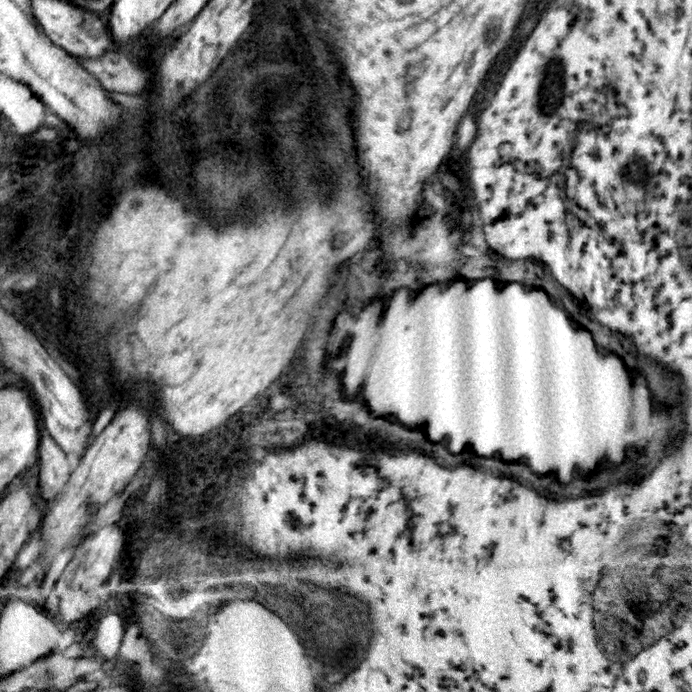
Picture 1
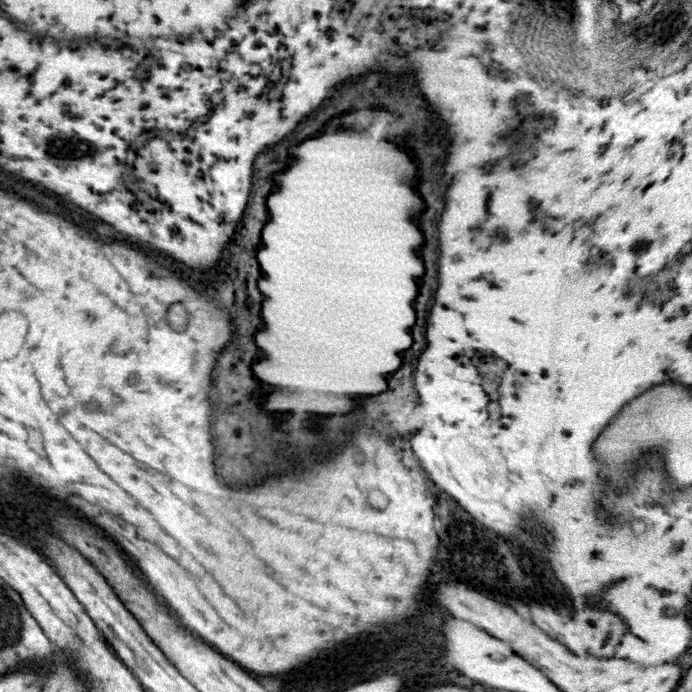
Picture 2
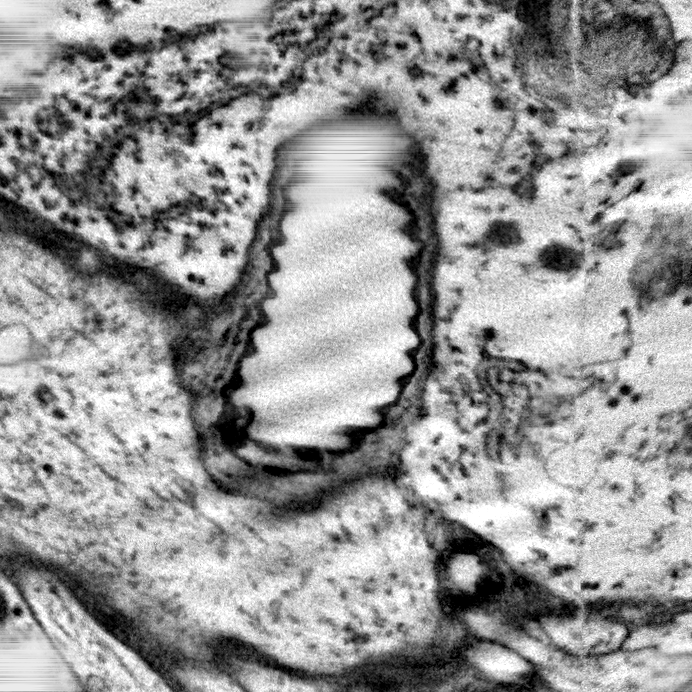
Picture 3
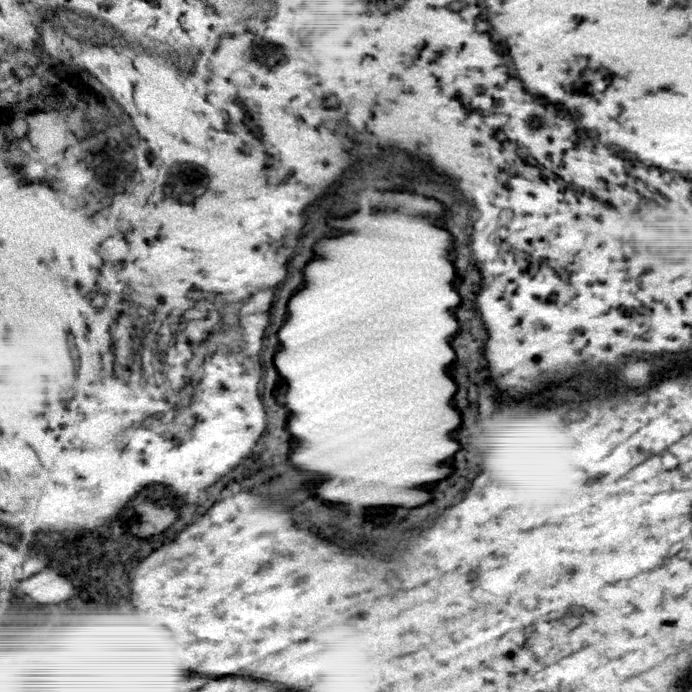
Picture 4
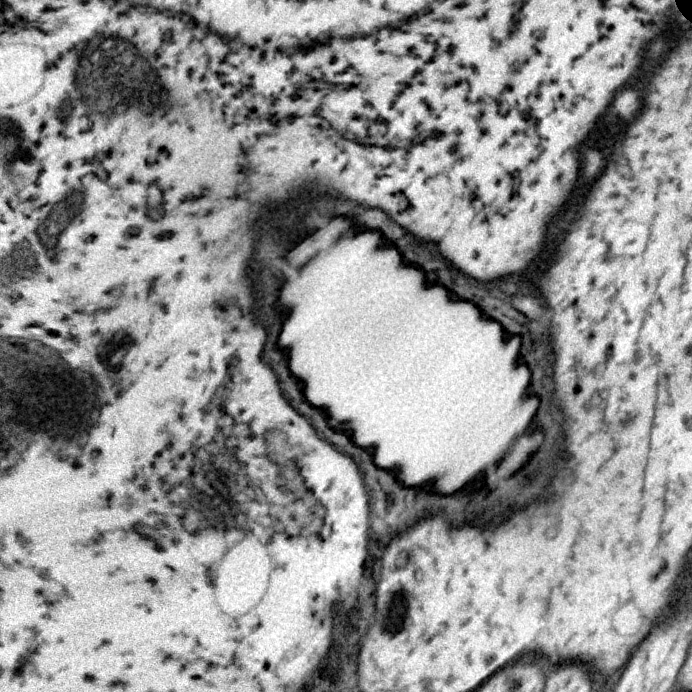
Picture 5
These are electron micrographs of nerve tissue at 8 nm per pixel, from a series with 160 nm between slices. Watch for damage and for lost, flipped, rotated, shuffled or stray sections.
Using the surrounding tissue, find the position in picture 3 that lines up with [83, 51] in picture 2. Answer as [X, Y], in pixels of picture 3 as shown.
[72, 41]

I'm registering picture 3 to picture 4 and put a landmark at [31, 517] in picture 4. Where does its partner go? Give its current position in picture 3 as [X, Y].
[584, 609]

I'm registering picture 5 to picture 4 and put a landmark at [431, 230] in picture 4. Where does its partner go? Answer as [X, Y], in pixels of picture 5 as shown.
[319, 204]

